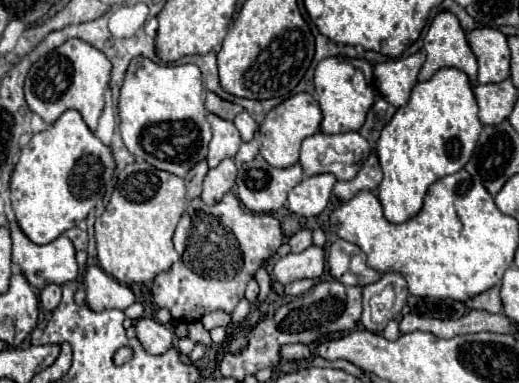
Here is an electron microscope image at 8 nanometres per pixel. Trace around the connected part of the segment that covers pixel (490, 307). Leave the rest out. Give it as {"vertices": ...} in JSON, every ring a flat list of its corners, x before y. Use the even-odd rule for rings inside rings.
{"vertices":[[494,285,492,289,484,291,478,297,472,297,466,301,466,307,470,309,484,309,490,313,500,313,502,311,502,301,500,301,500,285]]}

